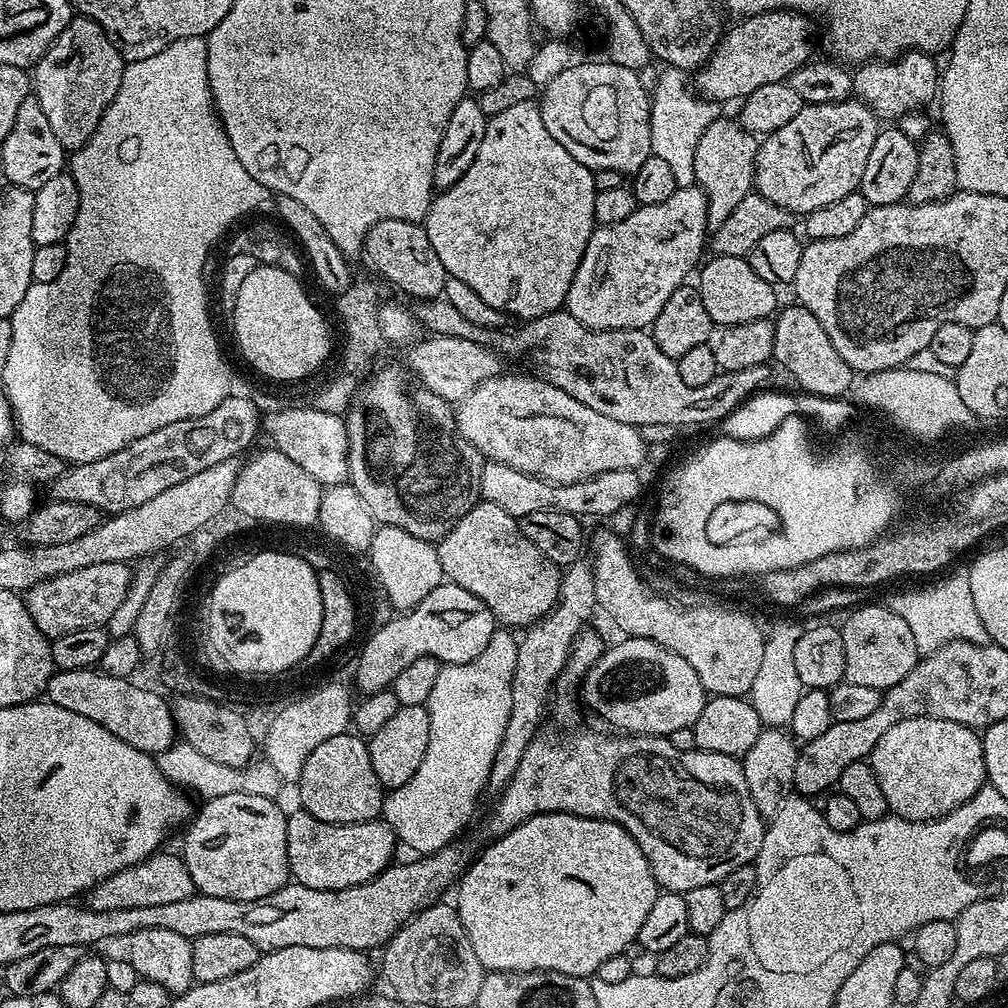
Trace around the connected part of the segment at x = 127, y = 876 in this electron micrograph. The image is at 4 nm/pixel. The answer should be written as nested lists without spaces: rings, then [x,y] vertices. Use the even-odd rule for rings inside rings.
[[[169,850],[155,852],[134,866],[126,866],[126,870],[118,870],[118,874],[110,874],[86,893],[87,907],[94,910],[130,910],[137,906],[163,906],[169,902],[182,902],[186,898],[197,895],[194,878],[190,878],[190,870],[186,870],[183,855],[176,856]]]

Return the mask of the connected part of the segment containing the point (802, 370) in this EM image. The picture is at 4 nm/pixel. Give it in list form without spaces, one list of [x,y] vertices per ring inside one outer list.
[[[792,302],[789,308],[783,308],[774,316],[772,360],[785,373],[788,371],[793,382],[800,387],[797,389],[807,395],[843,397],[847,393],[844,391],[852,384],[854,373],[842,360],[842,354],[838,354],[834,348],[834,342],[830,342],[830,334],[822,330],[822,322],[818,322],[818,318],[814,318],[814,314],[810,314],[810,310],[806,310],[799,302]]]

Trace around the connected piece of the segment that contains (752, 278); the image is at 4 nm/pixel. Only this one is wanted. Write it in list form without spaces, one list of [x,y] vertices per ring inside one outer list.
[[[713,255],[711,259],[708,265],[705,263],[699,269],[701,272],[698,287],[702,302],[706,305],[706,314],[710,314],[713,325],[727,326],[766,320],[777,311],[777,289],[770,282],[766,282],[766,278],[754,274],[751,263],[745,257]]]

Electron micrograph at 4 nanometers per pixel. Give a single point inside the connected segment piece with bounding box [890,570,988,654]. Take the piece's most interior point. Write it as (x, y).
(939, 613)

